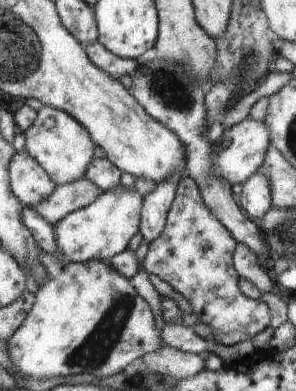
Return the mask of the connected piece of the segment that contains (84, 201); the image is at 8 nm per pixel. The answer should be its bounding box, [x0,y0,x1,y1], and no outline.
[34,177,103,226]

